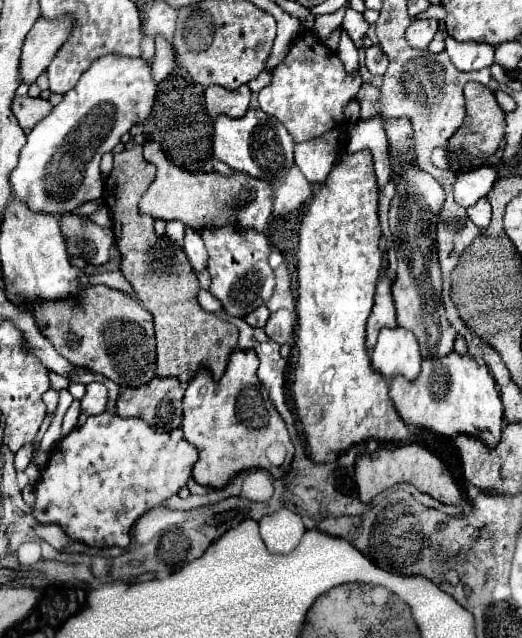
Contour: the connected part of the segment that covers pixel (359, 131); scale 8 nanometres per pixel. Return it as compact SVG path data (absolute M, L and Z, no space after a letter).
M378 116L370 118L360 118L356 124L352 124L348 142L346 142L348 152L360 152L360 150L370 150L374 156L374 170L378 178L378 186L384 186L390 180L390 166L382 166L382 162L388 156L388 140L382 128L382 120Z

